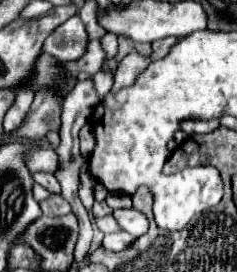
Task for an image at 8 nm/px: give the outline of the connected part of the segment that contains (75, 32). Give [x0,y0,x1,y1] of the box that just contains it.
[43,16,89,62]

